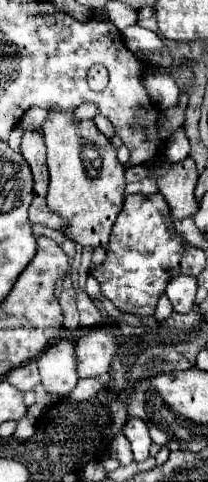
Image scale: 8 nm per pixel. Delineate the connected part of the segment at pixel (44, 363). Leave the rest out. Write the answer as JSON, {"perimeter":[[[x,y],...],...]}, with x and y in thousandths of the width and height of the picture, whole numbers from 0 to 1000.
{"perimeter":[[[284,705],[245,714],[188,743],[188,776],[226,813],[245,817],[322,817],[370,797],[370,734],[361,710]]]}

